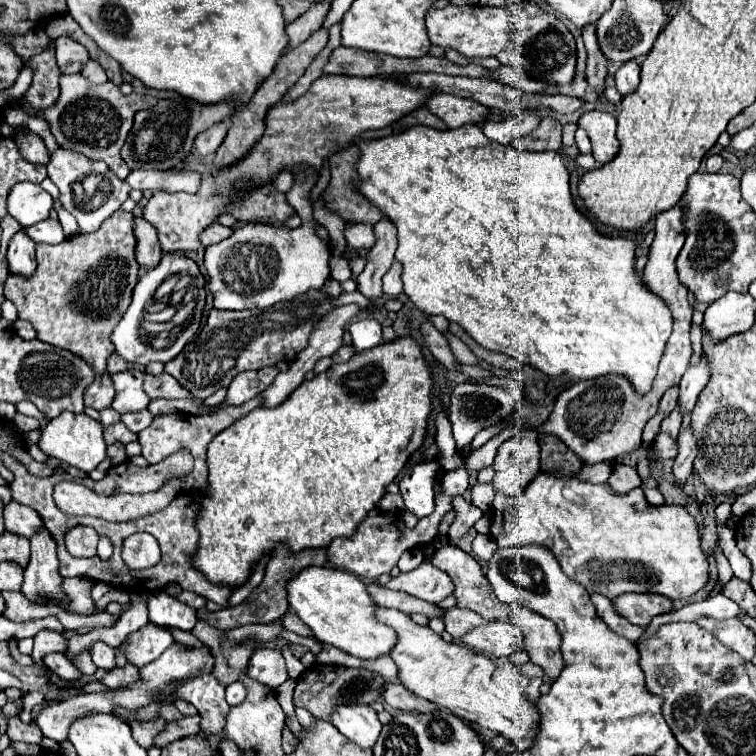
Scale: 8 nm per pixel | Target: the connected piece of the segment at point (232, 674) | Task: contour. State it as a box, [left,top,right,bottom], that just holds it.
[192,621,254,685]

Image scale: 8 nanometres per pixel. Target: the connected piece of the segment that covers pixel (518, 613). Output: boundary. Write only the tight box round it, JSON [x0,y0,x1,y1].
[508,605,564,681]

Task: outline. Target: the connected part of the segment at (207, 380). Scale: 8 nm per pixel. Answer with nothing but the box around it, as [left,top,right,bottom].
[164,289,334,399]

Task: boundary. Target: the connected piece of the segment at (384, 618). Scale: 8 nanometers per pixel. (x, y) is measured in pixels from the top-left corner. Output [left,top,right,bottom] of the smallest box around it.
[376,607,542,743]

